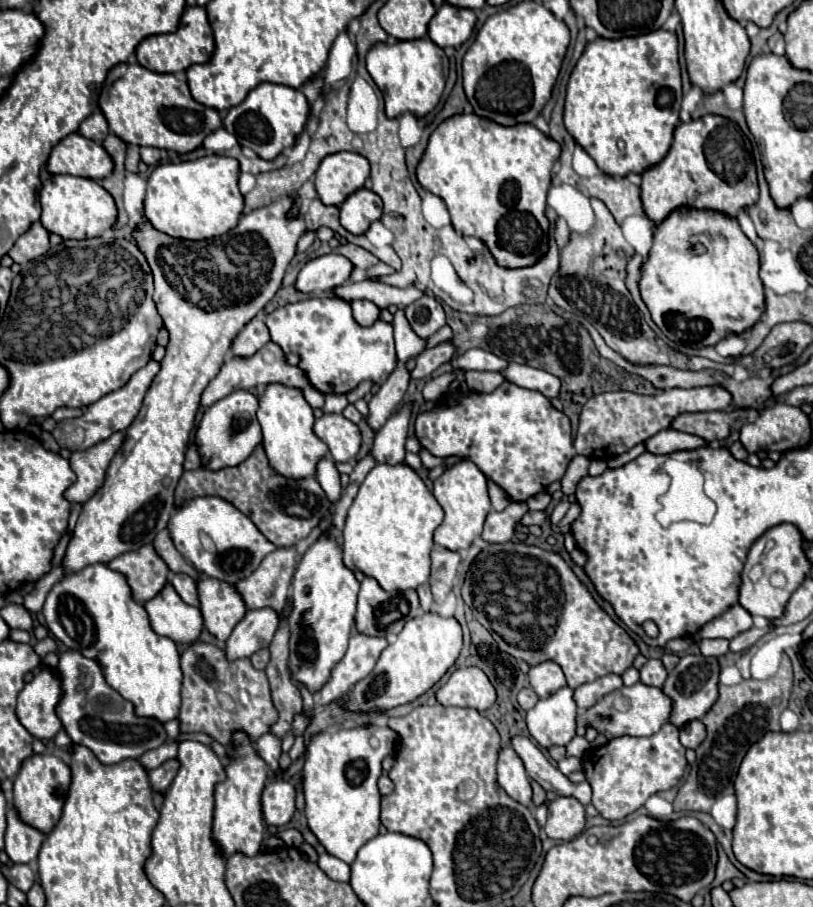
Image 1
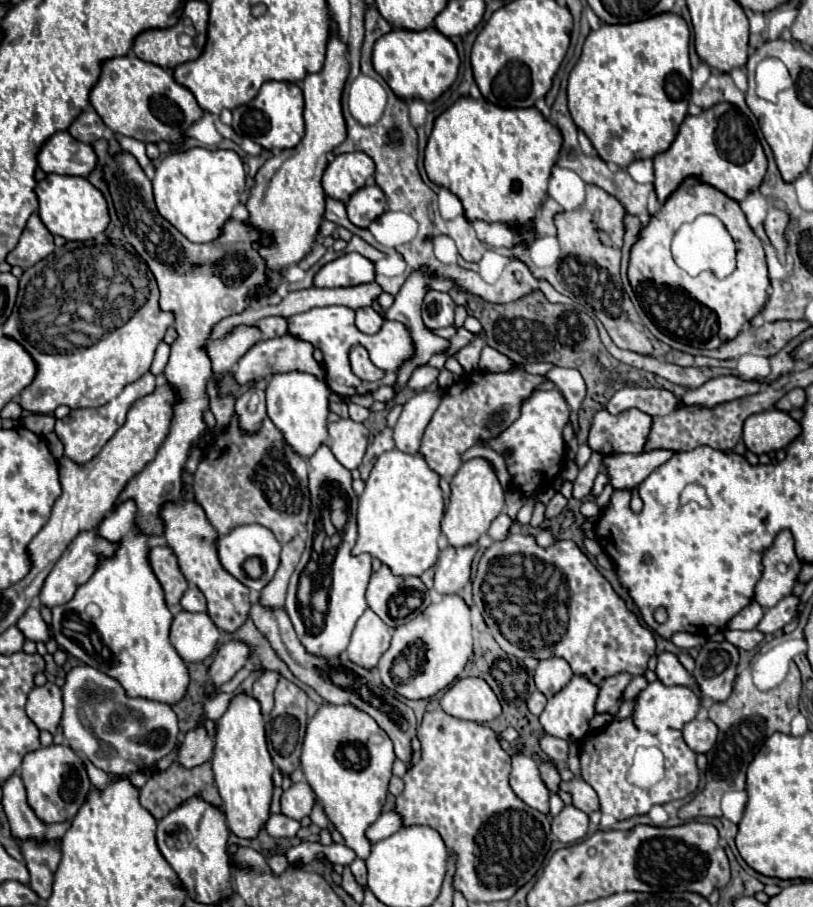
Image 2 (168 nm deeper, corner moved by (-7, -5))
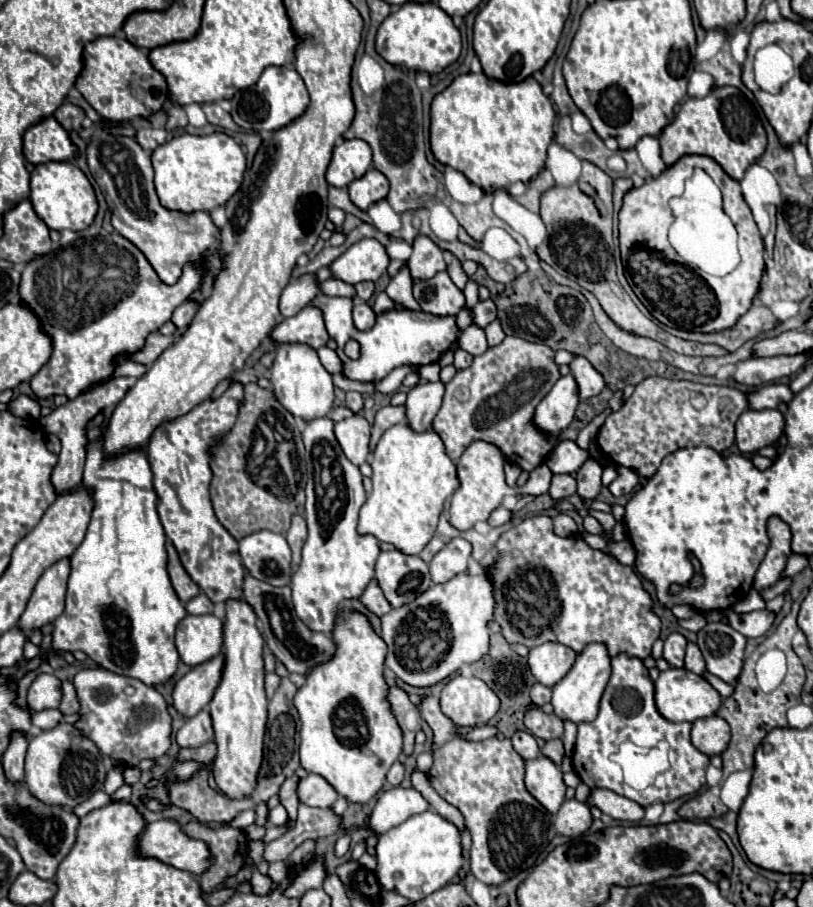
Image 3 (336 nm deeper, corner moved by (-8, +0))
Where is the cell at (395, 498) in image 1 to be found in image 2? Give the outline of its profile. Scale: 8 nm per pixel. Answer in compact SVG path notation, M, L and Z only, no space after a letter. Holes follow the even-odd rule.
M392 449L378 457L366 481L366 489L358 499L358 541L352 553L370 553L374 559L380 559L382 565L390 567L390 571L398 577L422 577L422 573L430 569L438 559L440 521L444 513L444 495L438 481L440 477L426 465L420 453L408 455L398 449Z

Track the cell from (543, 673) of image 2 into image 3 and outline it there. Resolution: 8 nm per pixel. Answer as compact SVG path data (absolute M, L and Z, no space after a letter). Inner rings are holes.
M547 642L535 648L529 648L527 664L531 674L537 678L537 682L553 688L573 666L577 654L573 648L567 648L565 644Z

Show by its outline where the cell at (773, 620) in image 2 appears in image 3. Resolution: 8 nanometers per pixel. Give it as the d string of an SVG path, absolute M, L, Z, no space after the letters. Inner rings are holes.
M727 608L723 612L725 612L727 620L729 620L729 626L735 628L737 632L741 632L747 638L765 636L767 630L773 624L773 618L775 618L775 614L769 612L769 610L755 610L755 612L747 612L743 616L739 616L733 608Z

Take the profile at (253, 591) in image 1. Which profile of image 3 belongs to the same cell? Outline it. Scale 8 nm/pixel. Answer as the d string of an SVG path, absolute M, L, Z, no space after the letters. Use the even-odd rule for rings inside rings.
M303 514L291 518L291 528L285 532L285 538L287 538L291 552L293 552L293 566L297 566L301 562L301 548L307 538L307 524L305 524Z

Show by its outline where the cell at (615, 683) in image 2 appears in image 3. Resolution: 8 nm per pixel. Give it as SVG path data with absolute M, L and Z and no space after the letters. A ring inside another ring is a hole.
M619 654L613 658L613 674L597 718L579 724L573 770L589 788L607 788L641 806L673 802L705 786L709 756L691 744L689 732L691 722L669 722L655 712L655 686L643 660Z

